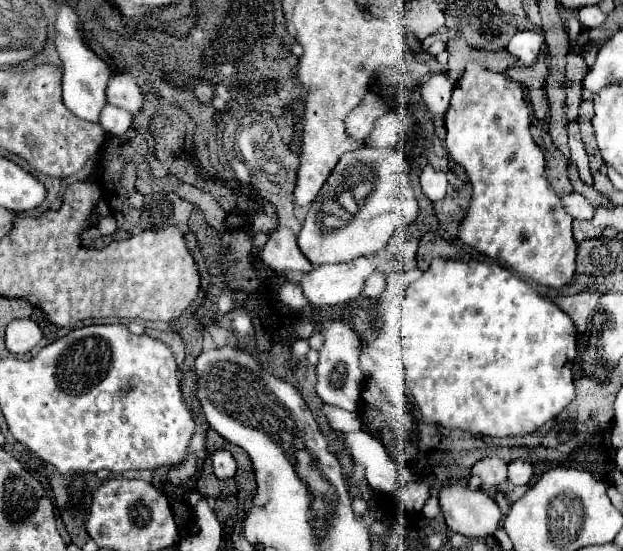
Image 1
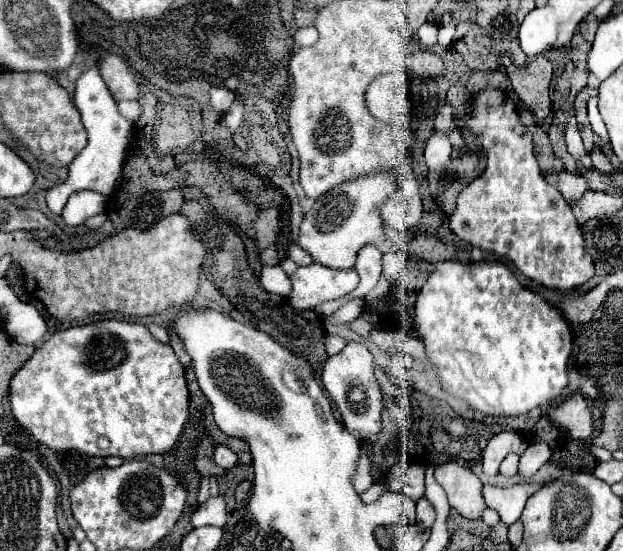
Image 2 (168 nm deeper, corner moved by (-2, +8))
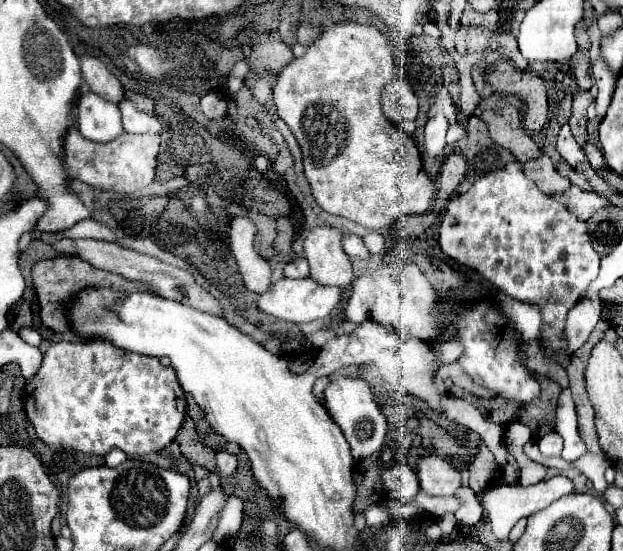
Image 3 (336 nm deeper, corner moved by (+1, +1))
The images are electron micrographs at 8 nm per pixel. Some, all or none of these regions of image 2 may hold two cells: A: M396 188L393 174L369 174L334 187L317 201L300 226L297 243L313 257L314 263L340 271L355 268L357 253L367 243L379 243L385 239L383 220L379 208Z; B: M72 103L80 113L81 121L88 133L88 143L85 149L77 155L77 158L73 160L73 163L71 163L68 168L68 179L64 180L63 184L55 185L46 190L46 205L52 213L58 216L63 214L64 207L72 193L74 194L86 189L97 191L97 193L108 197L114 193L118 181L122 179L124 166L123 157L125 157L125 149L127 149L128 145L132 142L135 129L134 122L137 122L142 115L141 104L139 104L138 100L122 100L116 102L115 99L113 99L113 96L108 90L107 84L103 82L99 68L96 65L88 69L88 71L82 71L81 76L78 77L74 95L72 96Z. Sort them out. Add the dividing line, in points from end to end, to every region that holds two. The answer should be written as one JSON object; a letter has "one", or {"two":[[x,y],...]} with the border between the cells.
{"A":"one","B":{"two":[[117,102],[117,109],[133,122]]}}

